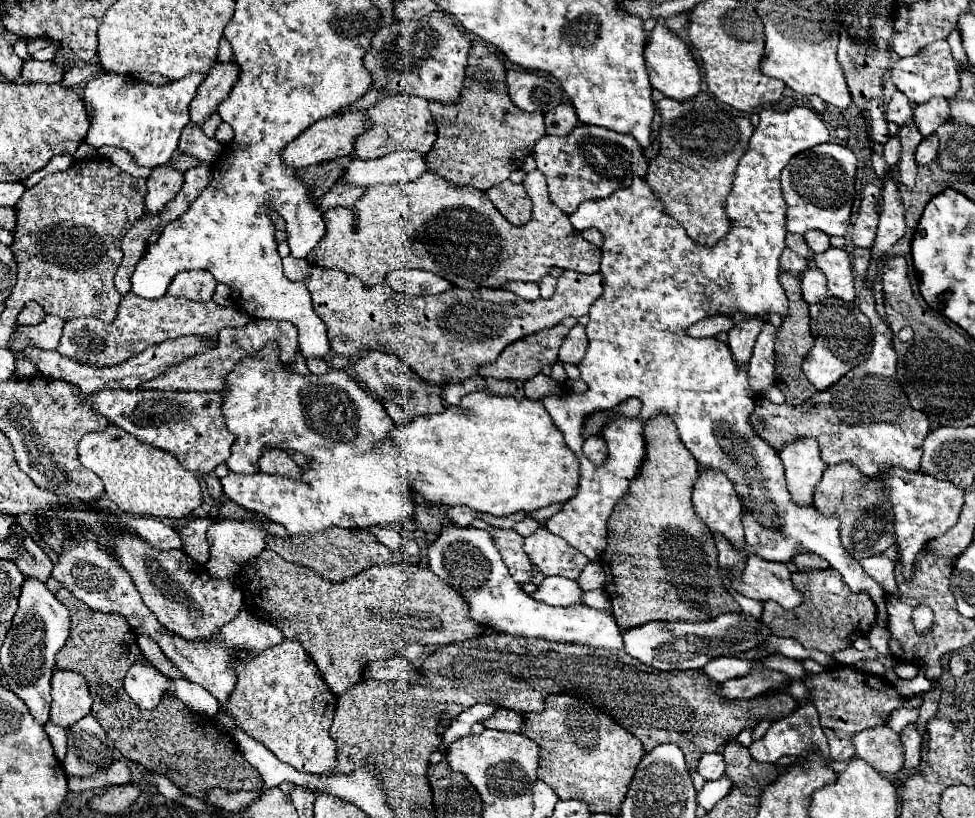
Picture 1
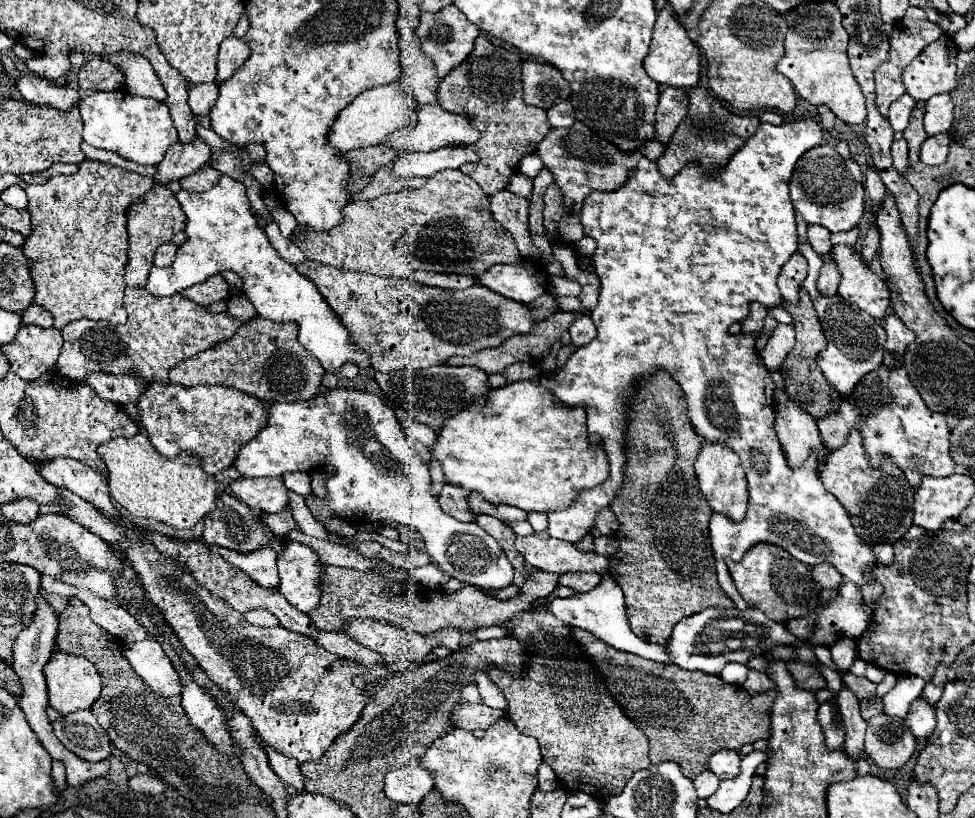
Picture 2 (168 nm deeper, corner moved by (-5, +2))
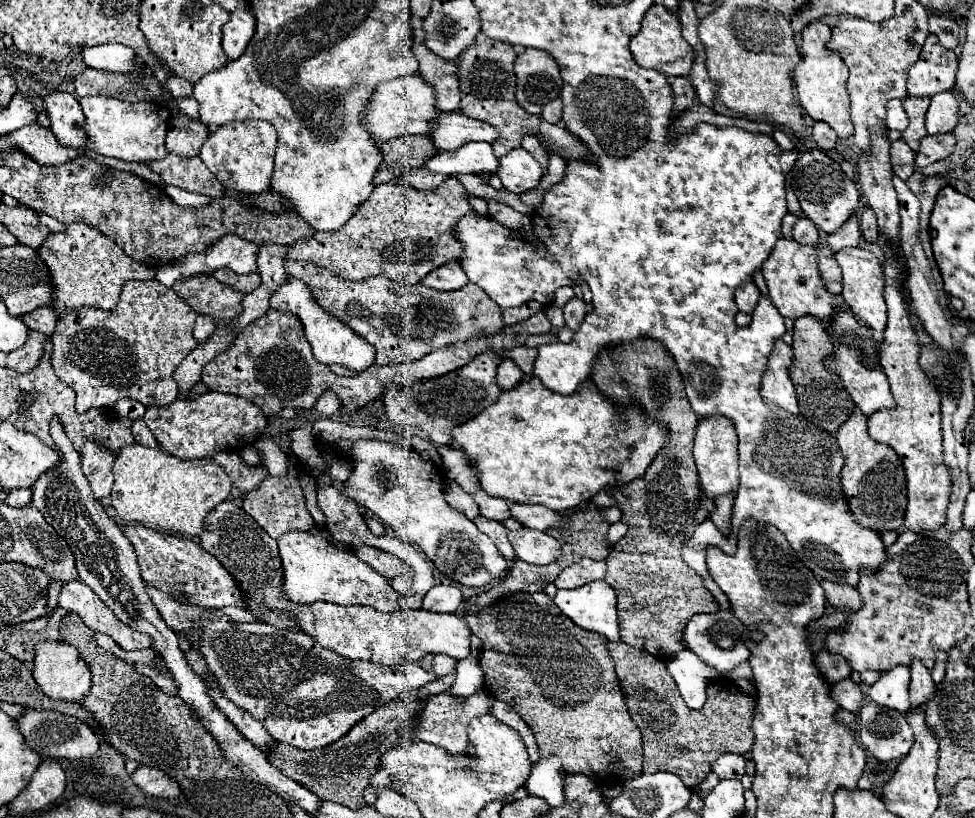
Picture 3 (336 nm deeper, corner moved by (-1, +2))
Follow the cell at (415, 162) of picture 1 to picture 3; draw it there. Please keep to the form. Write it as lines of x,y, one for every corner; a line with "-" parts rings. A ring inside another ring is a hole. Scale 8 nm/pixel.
488,142
464,144
452,152
438,152
424,162
424,170
434,174
478,174
478,172
496,172
498,158
492,152

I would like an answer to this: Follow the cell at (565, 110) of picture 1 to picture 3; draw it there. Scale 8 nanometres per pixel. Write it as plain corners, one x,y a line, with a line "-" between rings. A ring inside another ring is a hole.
556,98
550,104
546,104
542,110
542,118
550,124
562,124
562,100

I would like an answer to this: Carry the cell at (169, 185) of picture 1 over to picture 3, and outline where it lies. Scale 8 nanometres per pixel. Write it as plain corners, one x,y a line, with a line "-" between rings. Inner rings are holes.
182,114
172,118
170,122
170,130
166,136
166,150
182,158
198,156
206,138
208,138
208,128
200,120
190,120
188,116

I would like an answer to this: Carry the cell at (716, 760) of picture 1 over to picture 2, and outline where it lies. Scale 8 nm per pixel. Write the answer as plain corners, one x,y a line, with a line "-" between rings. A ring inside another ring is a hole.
718,750
712,754
708,768
720,778
736,778
740,772
740,754
736,750

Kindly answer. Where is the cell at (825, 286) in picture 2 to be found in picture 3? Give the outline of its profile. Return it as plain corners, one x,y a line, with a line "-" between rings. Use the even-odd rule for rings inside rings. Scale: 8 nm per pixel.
832,256
820,258
818,268
820,268
820,276
822,276
822,282
824,282
826,290
830,294
840,294
842,292
842,278
840,278
838,262

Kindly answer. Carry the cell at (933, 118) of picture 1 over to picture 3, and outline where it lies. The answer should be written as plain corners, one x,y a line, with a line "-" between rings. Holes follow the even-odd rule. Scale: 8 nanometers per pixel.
940,92
932,96
928,114
926,114
926,130
928,134
952,132
958,122
958,100
952,92

